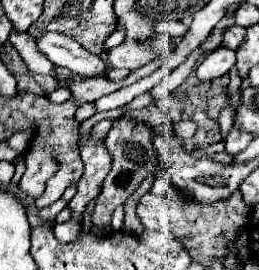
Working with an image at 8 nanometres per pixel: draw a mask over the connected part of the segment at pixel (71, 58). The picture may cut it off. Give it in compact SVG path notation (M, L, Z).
M47 32L37 38L39 50L55 64L81 76L107 76L107 64L101 56L83 50L73 38L57 32Z

